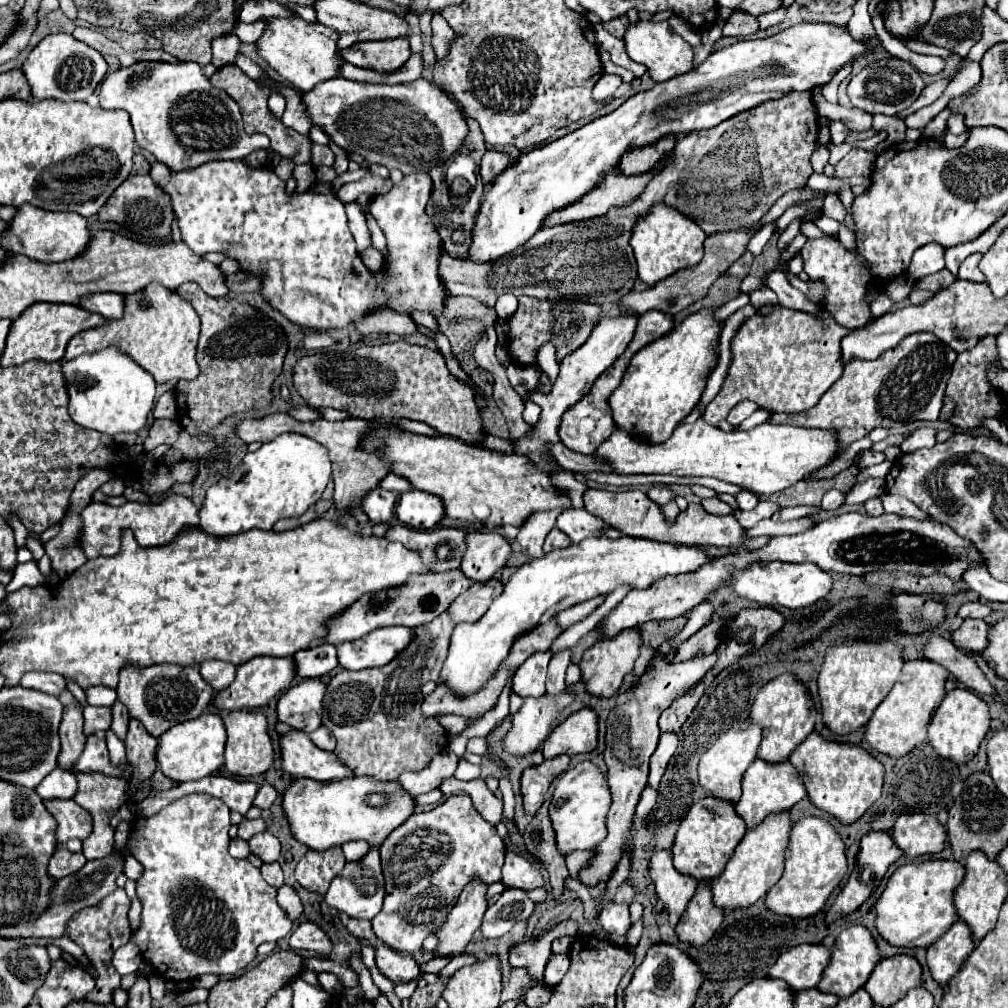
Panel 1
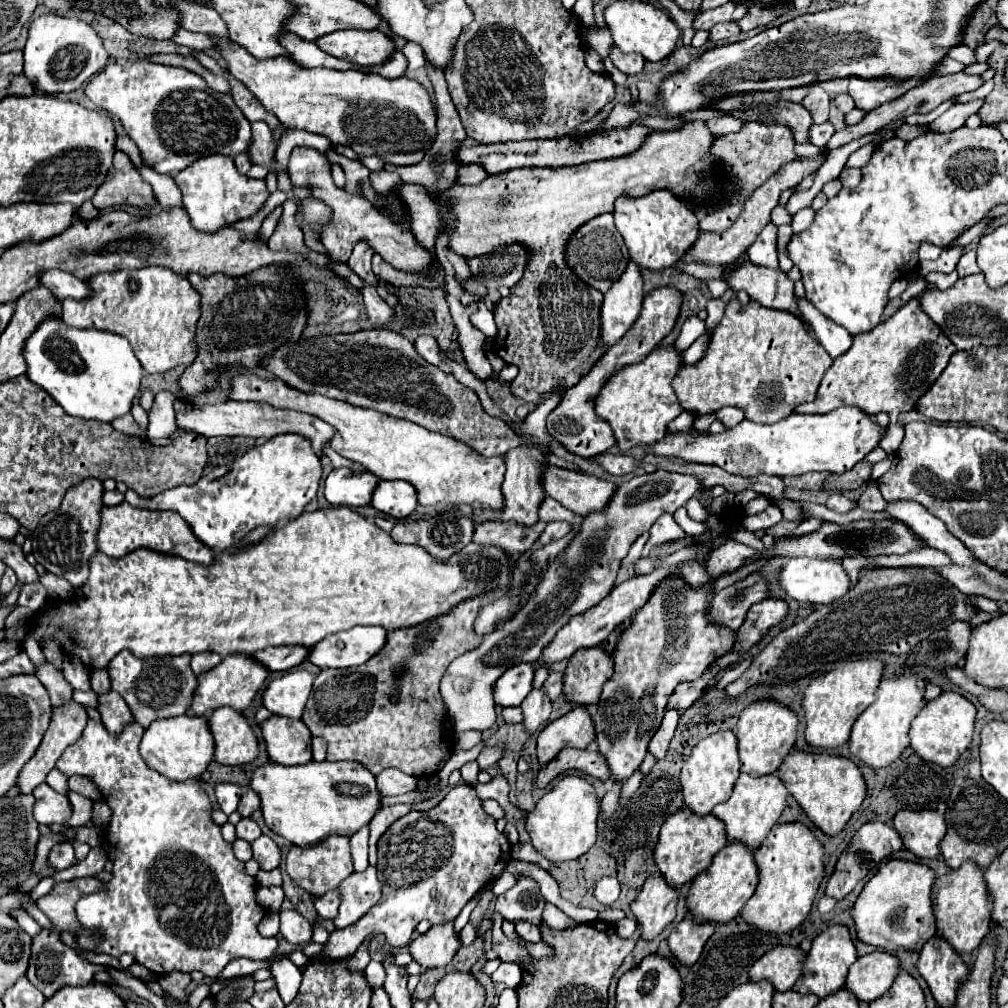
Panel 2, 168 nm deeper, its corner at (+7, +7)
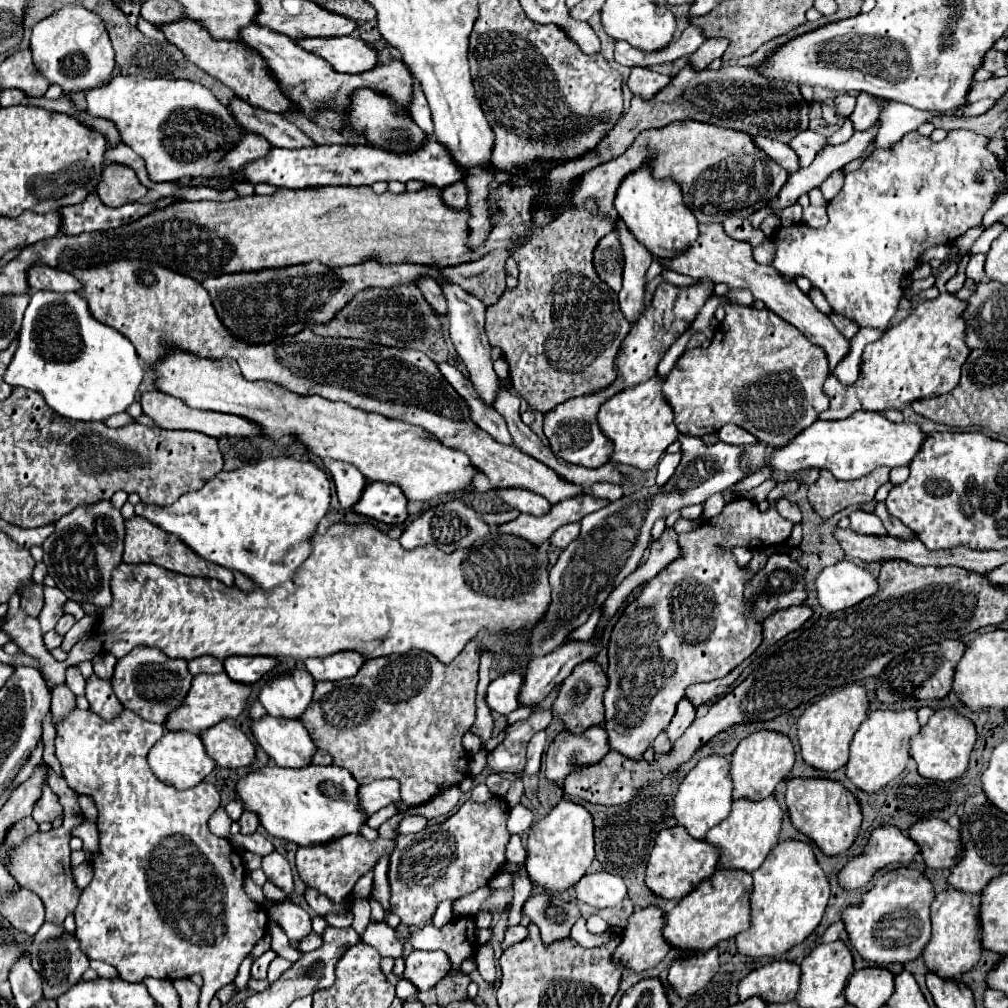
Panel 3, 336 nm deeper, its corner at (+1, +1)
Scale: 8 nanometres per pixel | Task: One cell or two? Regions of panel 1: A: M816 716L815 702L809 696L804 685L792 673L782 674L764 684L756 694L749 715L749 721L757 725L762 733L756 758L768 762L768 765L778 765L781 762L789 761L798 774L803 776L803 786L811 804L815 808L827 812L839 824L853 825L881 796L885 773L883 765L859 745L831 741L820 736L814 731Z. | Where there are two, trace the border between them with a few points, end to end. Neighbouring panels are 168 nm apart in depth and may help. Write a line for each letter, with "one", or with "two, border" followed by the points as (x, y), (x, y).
A: two, border (813, 731), (789, 754), (788, 760)

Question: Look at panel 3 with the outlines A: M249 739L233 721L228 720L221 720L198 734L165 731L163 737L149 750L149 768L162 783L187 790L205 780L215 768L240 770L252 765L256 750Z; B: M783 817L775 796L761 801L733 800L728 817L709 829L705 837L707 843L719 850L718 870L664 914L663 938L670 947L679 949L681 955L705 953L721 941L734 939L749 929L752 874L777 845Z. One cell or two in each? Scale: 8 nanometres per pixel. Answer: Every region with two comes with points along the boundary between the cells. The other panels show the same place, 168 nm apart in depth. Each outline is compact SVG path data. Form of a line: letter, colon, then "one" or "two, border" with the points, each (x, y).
A: two, border (198, 734), (206, 754), (216, 767)
B: two, border (718, 868), (742, 870), (751, 874)

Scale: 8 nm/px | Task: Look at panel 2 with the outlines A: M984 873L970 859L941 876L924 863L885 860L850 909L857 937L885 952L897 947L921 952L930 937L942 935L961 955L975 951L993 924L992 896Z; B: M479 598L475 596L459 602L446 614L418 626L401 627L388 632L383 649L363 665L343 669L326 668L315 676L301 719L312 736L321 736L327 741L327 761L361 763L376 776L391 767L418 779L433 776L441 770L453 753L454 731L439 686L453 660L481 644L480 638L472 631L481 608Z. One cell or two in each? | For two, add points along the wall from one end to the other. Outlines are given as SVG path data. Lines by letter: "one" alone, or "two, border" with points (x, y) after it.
A: two, border (936, 876), (930, 893), (936, 934)
B: one

